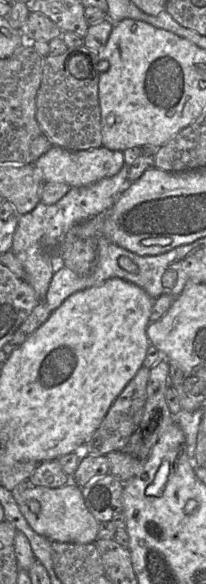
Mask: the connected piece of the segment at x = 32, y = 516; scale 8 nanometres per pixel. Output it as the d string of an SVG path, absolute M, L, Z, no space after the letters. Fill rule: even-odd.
M72 479L59 488L34 486L25 490L16 502L30 527L50 541L87 544L97 540L100 523L88 510L81 488Z

